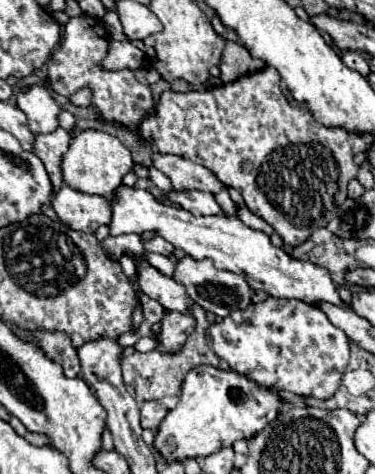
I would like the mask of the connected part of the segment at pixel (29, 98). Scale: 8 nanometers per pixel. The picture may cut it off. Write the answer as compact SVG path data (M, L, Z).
M44 85L24 87L16 95L16 103L26 113L28 127L30 131L34 131L34 135L50 133L58 127L60 107L56 105L56 101L52 99L50 91Z

